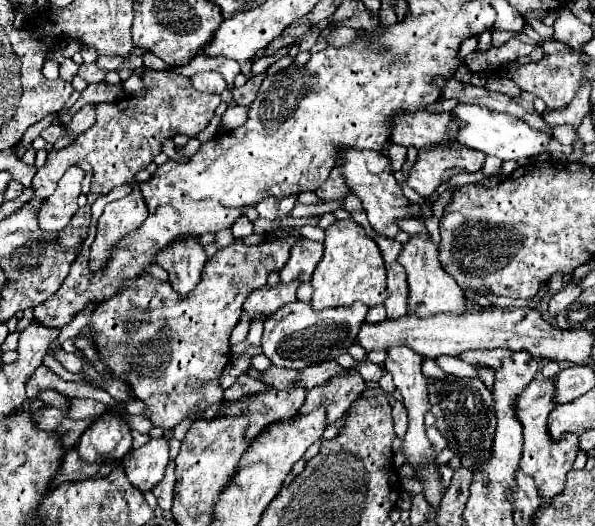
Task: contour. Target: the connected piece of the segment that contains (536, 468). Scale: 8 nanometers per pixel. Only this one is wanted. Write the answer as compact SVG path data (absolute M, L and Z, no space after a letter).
M535 378L527 384L521 396L515 400L515 416L523 426L523 456L519 466L523 472L535 478L541 498L551 498L559 494L565 486L565 474L571 470L571 464L579 452L579 436L575 432L565 432L559 440L553 440L547 428L551 410L555 410L555 382L551 378Z

